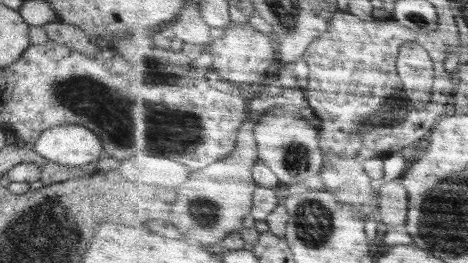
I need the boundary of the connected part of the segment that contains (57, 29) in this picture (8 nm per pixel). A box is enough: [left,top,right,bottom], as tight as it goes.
[42,21,102,56]

